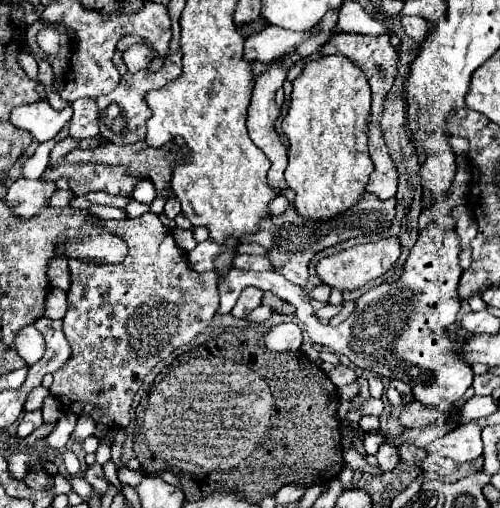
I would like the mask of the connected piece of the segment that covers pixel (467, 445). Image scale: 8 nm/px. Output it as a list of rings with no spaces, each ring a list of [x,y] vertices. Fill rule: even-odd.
[[[475,421],[457,427],[455,431],[435,439],[429,447],[427,453],[439,453],[455,463],[469,463],[477,459],[483,453],[481,447],[481,429],[477,427]]]

